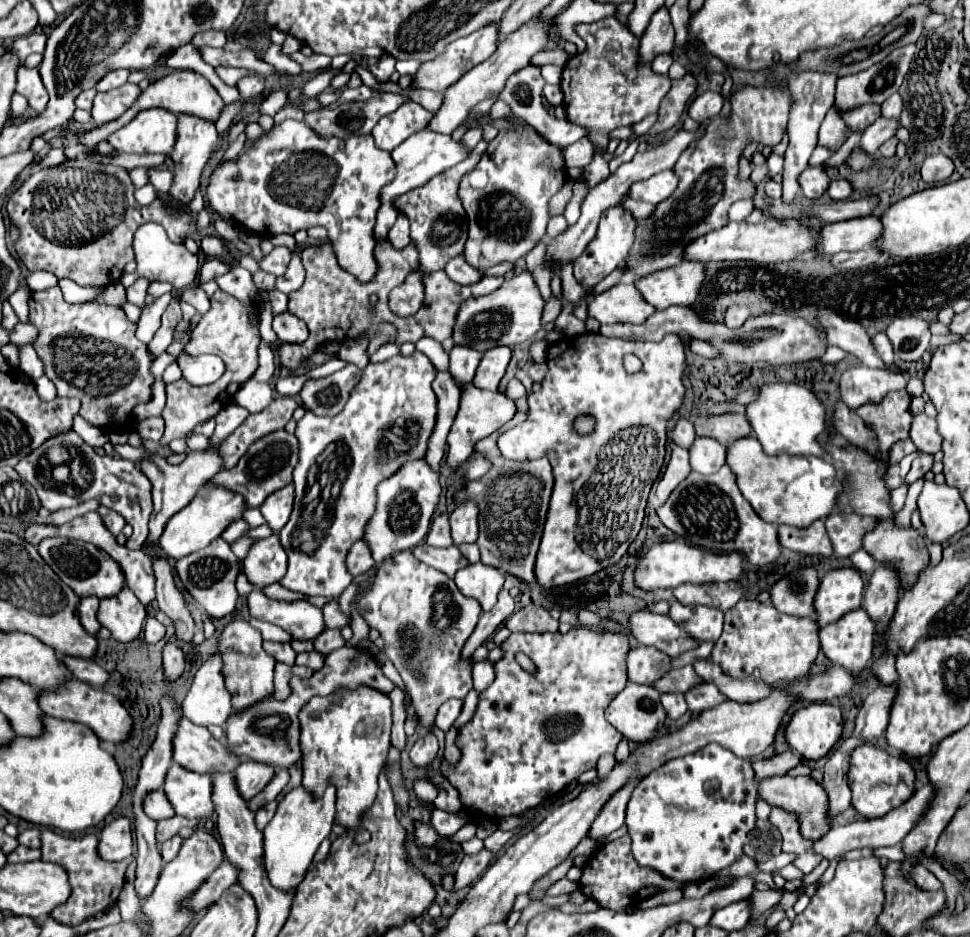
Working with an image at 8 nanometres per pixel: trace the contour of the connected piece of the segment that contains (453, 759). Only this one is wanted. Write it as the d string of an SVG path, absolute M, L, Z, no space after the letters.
M454 726L445 734L445 750L444 757L450 763L450 765L455 765L460 757L460 749L456 747L455 739L457 737L457 730Z

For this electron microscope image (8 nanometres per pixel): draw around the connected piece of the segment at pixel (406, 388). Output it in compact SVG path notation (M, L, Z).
M414 351L410 357L402 357L396 355L388 361L382 363L368 363L368 367L362 373L360 383L354 387L354 391L350 393L350 399L344 407L342 413L338 413L336 417L316 417L314 413L308 413L300 419L300 425L296 425L296 437L300 443L300 459L298 465L294 467L294 489L296 489L296 499L294 499L294 511L290 521L284 525L284 529L280 531L280 543L288 555L288 573L280 579L282 587L288 587L290 591L298 591L298 593L306 593L306 595L324 595L324 597L338 597L352 581L352 575L346 569L346 555L350 551L350 547L354 545L354 541L364 537L366 525L370 521L370 517L376 511L376 485L390 477L390 473L394 473L394 469L398 469L398 465L402 465L402 461L410 461L414 457L424 457L426 455L426 441L430 437L430 429L434 427L434 413L436 413L436 395L432 391L432 381L436 379L436 369L430 363L430 359L424 353Z

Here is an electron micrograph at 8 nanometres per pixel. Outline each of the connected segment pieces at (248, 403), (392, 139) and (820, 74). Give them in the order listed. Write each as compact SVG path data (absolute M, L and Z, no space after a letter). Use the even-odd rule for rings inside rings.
M250 379L236 395L234 395L236 405L248 409L250 413L256 411L258 407L266 407L272 401L272 389L268 383L256 383L256 379Z
M406 103L402 105L402 109L398 109L398 113L392 113L390 117L382 117L382 121L378 121L376 129L372 129L372 137L378 149L384 151L392 151L394 147L398 147L404 139L408 139L412 133L418 133L422 129L426 129L426 121L430 121L432 113L426 111L420 103Z
M800 71L800 73L792 73L788 77L794 105L790 111L790 123L788 123L790 143L788 143L788 149L784 155L784 171L782 171L782 179L784 179L782 181L782 185L784 185L782 201L784 203L794 203L800 195L798 177L808 167L808 159L818 143L818 127L820 127L826 111L834 105L834 91L836 91L838 77L840 77L838 73L824 73L824 71Z

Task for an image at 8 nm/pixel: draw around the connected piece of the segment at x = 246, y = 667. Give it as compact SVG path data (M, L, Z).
M234 619L220 633L218 649L222 649L222 675L224 675L226 689L232 695L234 713L238 713L236 709L246 709L246 705L254 705L254 701L272 695L276 661L262 649L262 637L258 629L254 629L248 621Z

